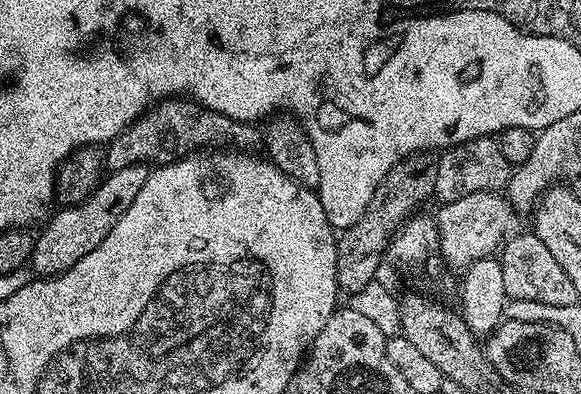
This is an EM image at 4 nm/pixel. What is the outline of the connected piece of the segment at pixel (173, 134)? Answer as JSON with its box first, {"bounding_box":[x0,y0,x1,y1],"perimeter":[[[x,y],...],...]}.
{"bounding_box":[106,97,264,171],"perimeter":[[[183,97],[166,98],[149,106],[137,122],[132,122],[106,146],[106,166],[109,171],[130,168],[130,164],[167,164],[209,148],[231,148],[236,152],[256,152],[264,145],[259,125],[239,122],[213,110],[205,110]]]}

